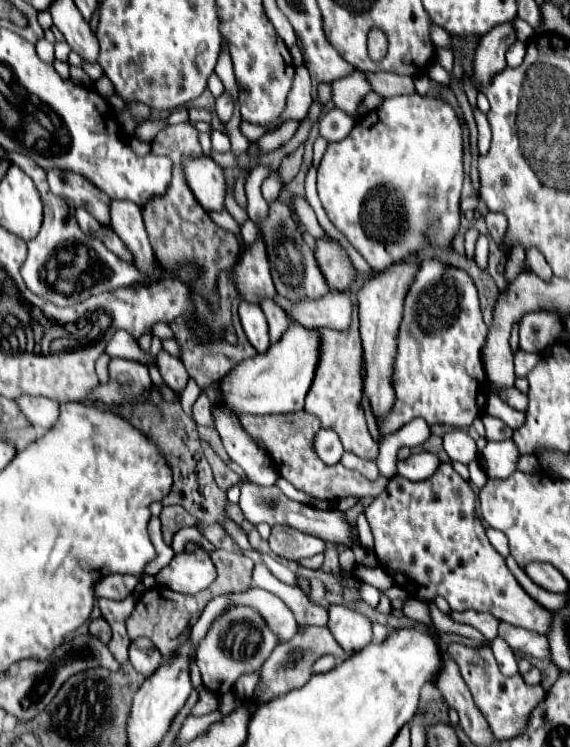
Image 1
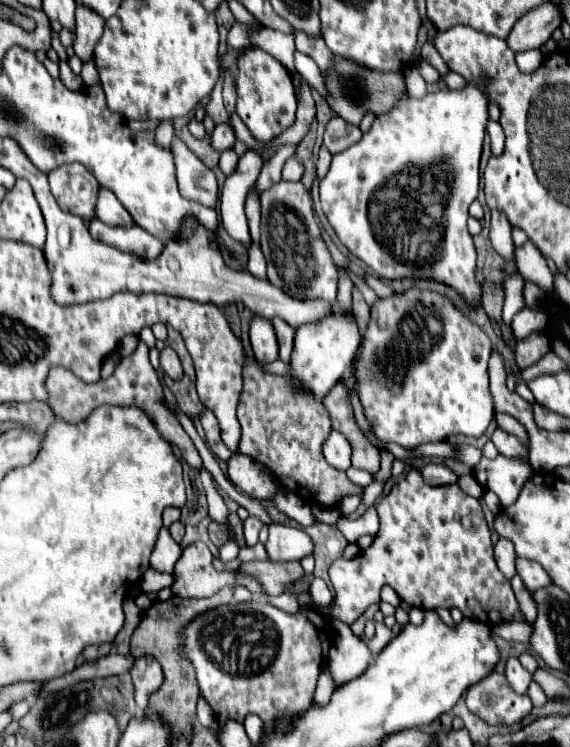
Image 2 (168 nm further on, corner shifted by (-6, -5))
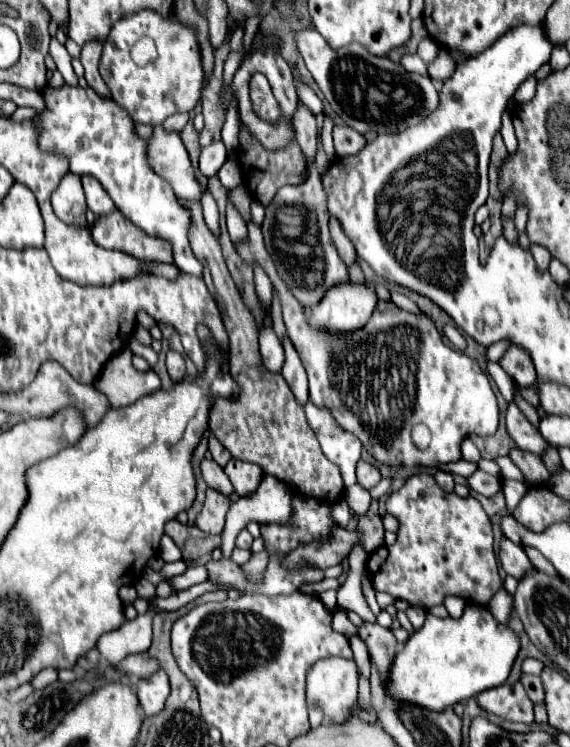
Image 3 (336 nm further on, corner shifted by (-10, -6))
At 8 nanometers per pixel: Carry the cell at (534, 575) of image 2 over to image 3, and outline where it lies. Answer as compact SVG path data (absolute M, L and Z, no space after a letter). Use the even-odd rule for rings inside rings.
M505 536L499 542L499 562L501 562L501 568L509 576L513 576L517 580L523 574L527 574L529 568L533 568L531 562L529 562L529 558L527 558L527 554L525 554L525 550L519 548L517 544L513 544L511 540L507 540Z

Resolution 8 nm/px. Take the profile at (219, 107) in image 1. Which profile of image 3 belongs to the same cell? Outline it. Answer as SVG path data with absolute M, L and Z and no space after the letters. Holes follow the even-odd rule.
M215 142L211 146L205 146L199 156L199 172L203 176L211 178L219 172L219 168L223 166L225 160L227 160L227 150L225 150L223 142Z

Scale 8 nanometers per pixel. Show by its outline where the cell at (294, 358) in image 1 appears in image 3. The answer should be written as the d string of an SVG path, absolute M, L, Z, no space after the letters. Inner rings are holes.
M343 282L329 288L323 300L311 308L311 324L325 330L361 328L377 306L373 284Z

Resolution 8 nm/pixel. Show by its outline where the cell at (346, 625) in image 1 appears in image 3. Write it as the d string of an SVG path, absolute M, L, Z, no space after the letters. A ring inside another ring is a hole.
M343 658L317 660L307 672L307 684L305 684L307 708L321 708L323 714L331 718L335 724L347 722L357 706L357 682L359 682L359 672L353 660L343 660Z

